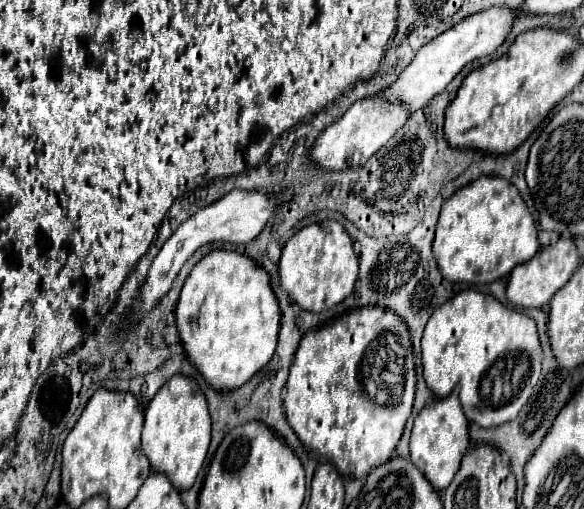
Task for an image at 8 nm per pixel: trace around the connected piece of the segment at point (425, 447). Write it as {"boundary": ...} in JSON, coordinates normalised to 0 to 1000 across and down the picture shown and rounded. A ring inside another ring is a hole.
{"boundary":[[[781,774],[767,782],[753,782],[733,798],[723,802],[723,809],[709,825],[705,861],[702,861],[702,888],[709,916],[740,947],[747,963],[767,959],[777,931],[788,919],[788,904],[801,880],[801,825],[795,821],[791,798],[781,782]]]}

